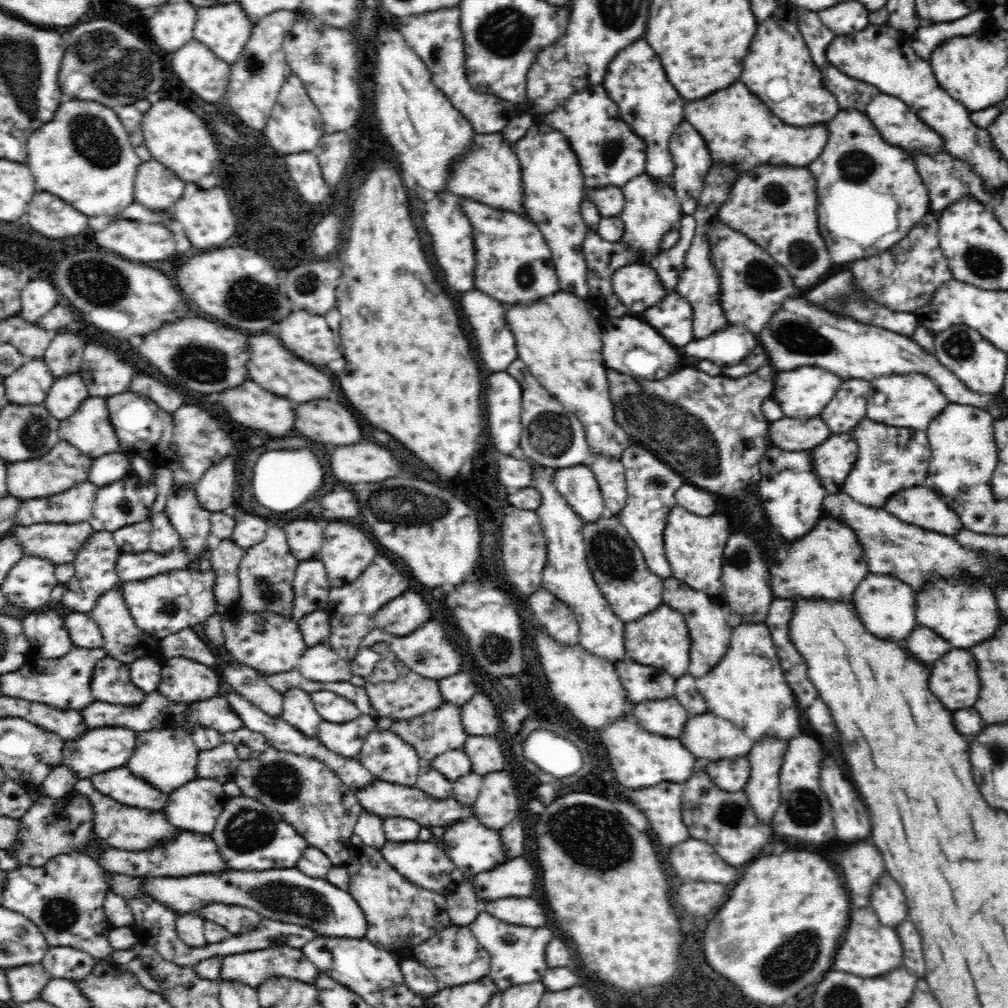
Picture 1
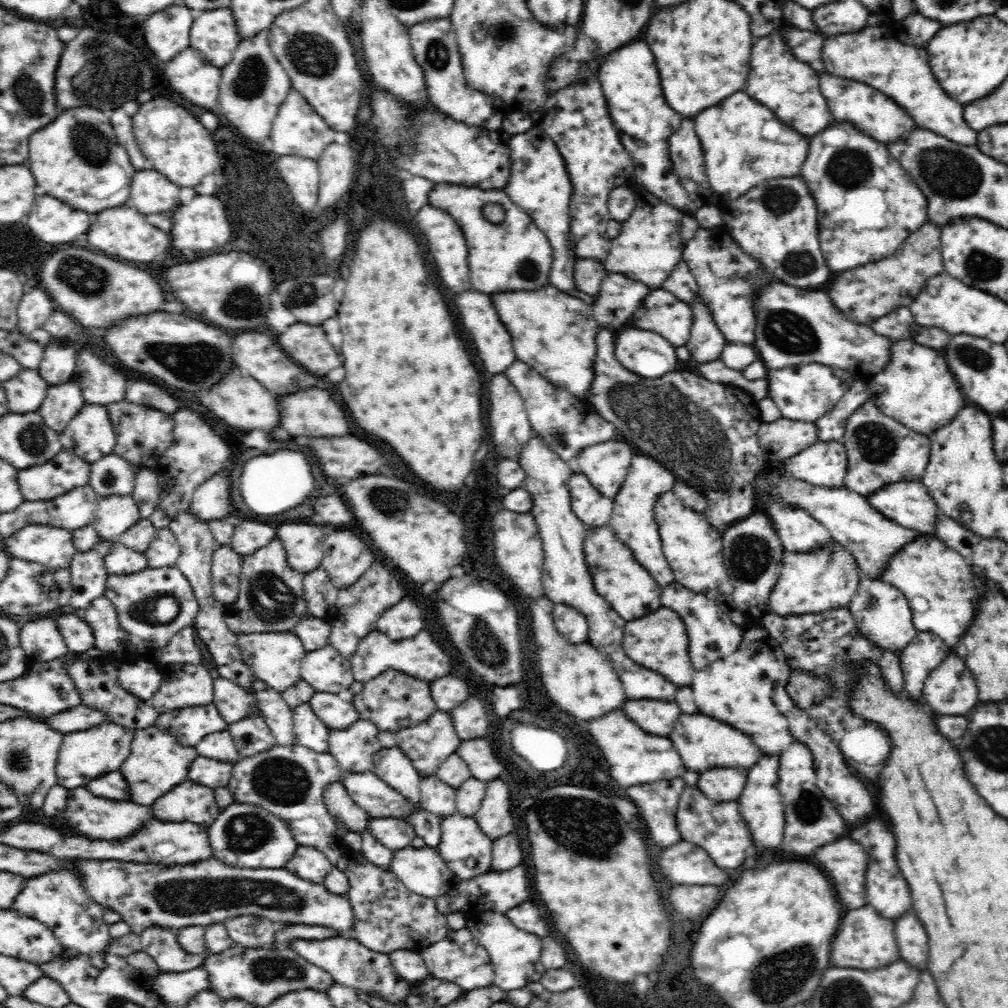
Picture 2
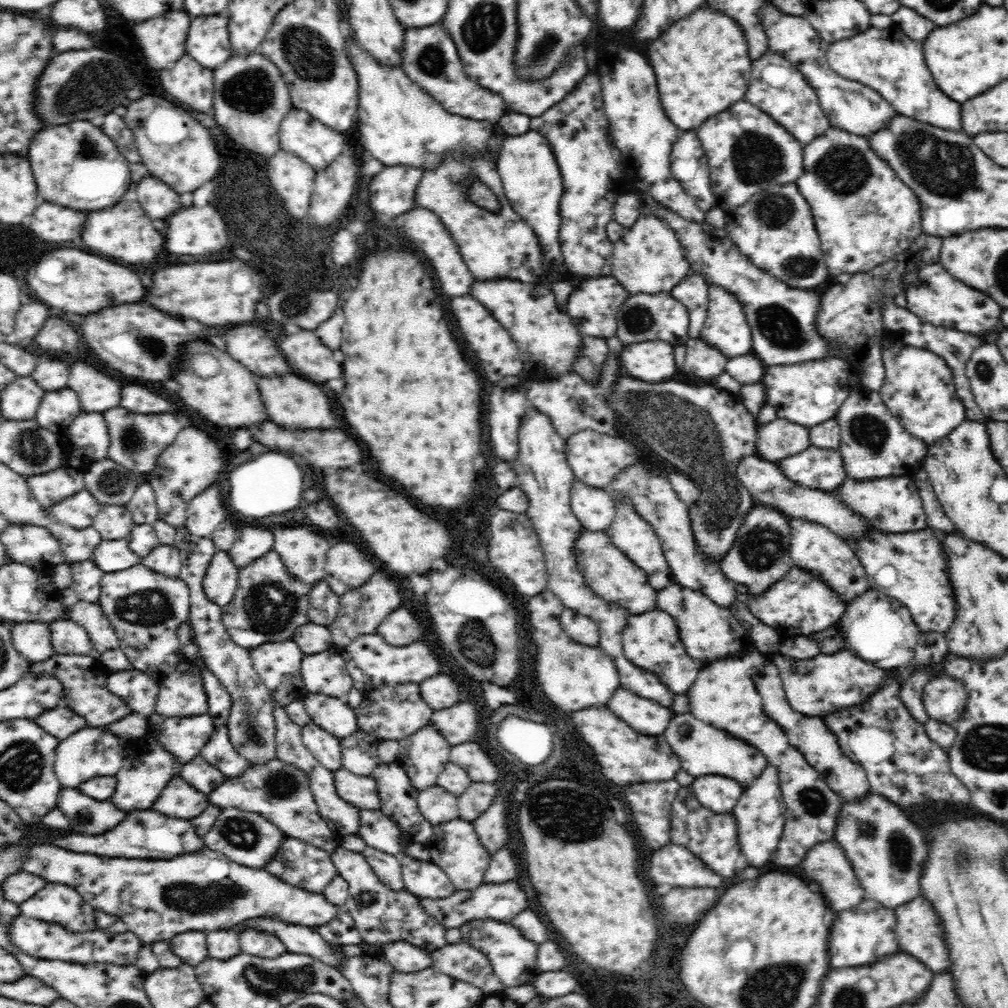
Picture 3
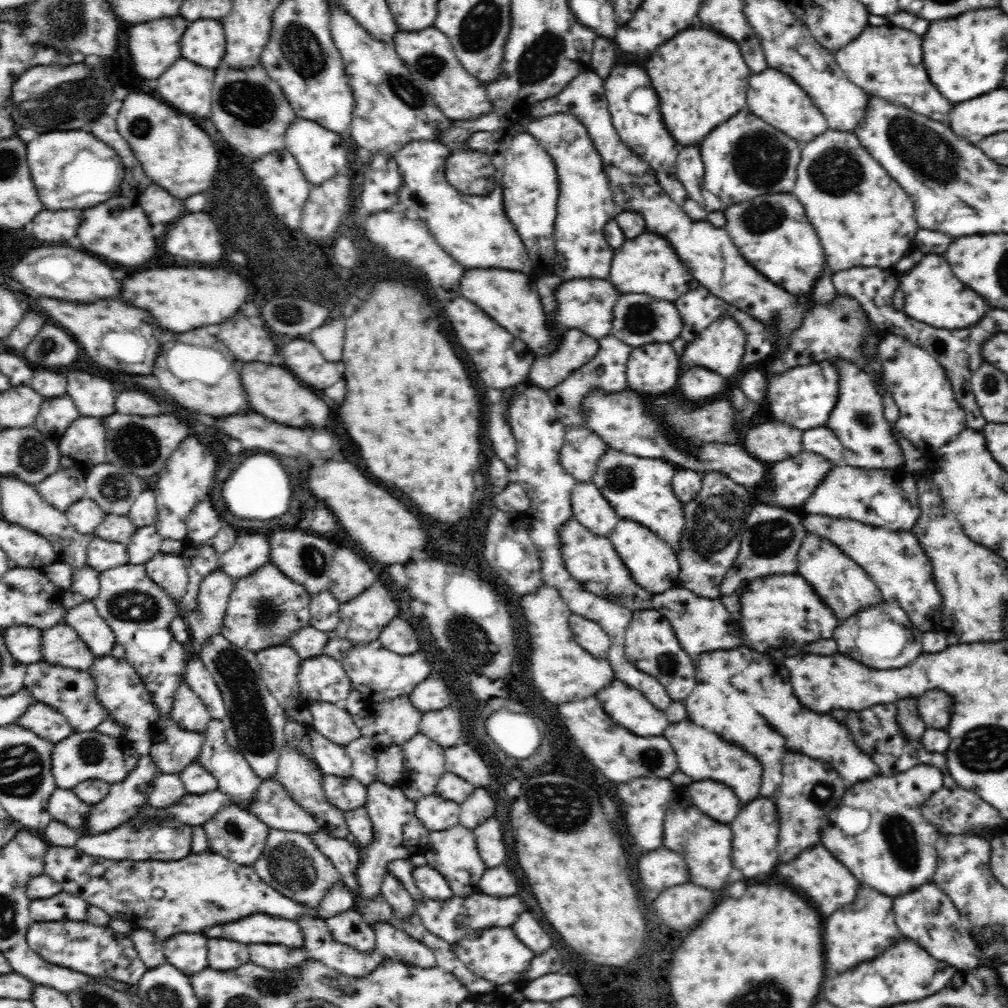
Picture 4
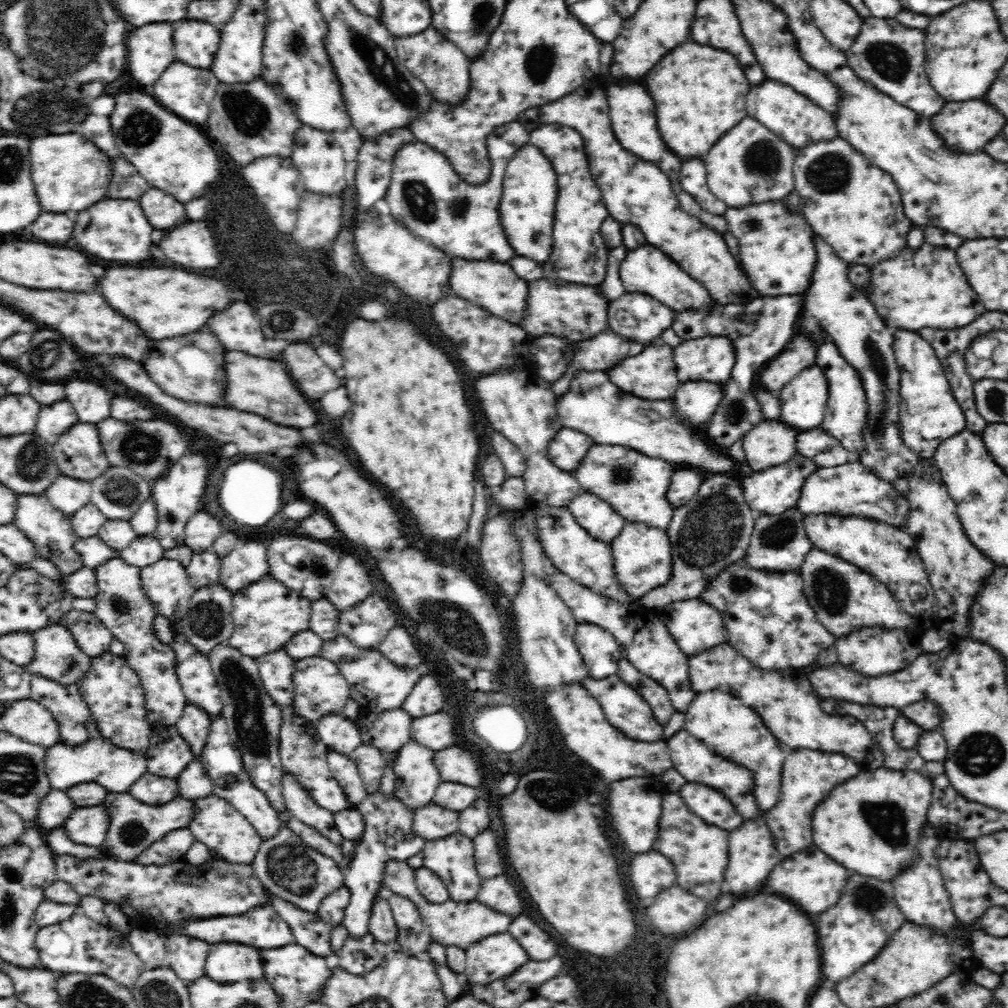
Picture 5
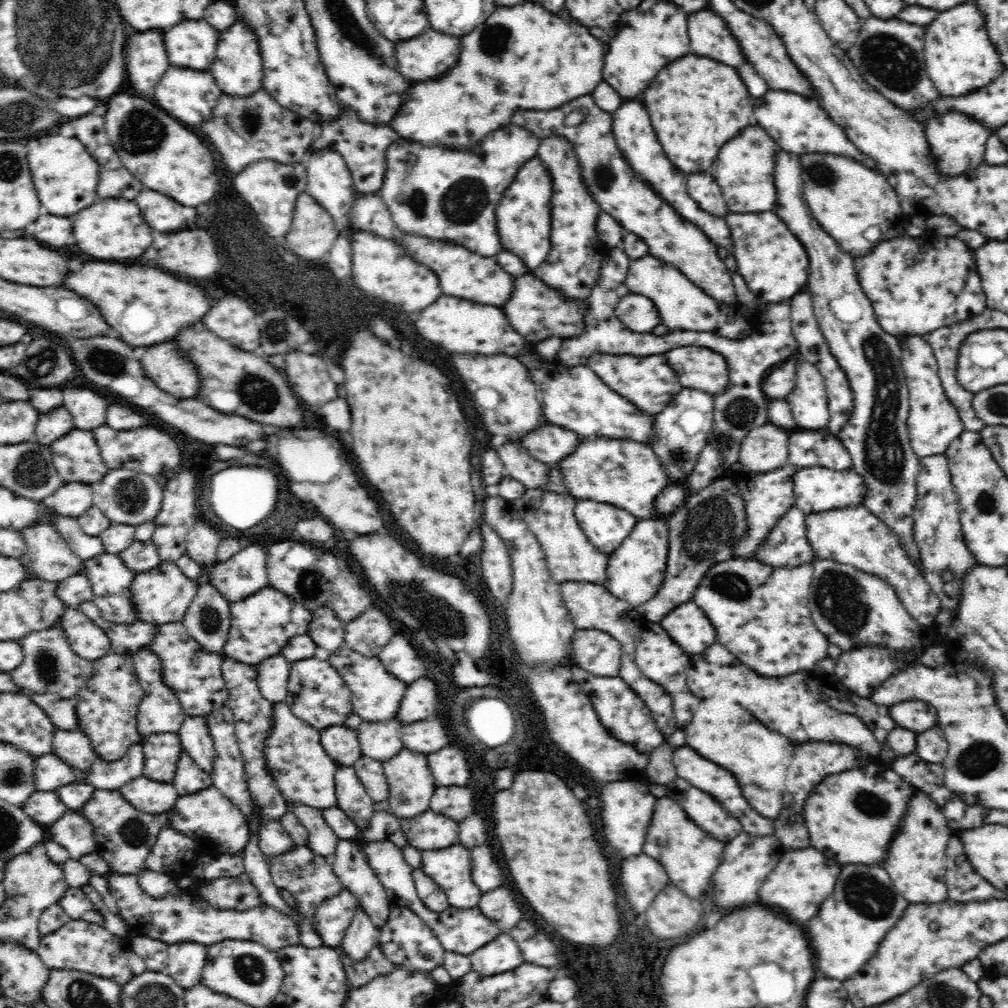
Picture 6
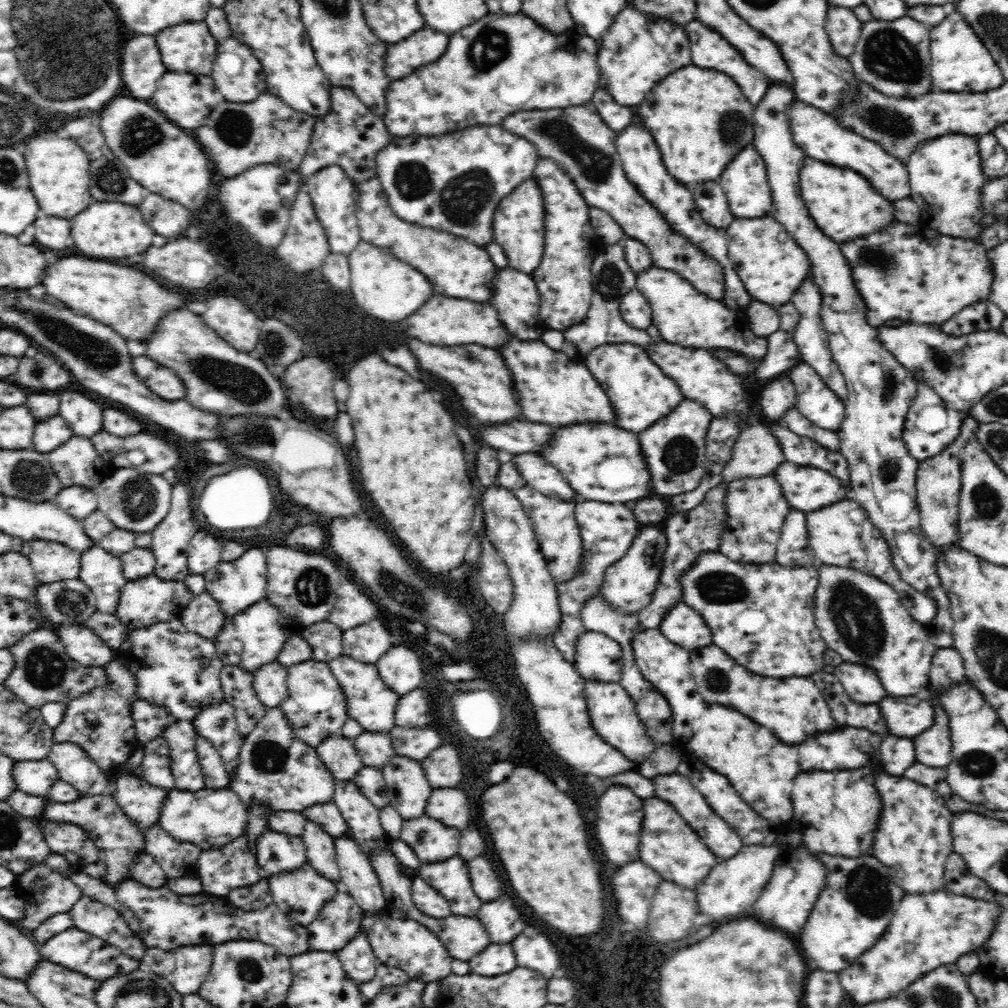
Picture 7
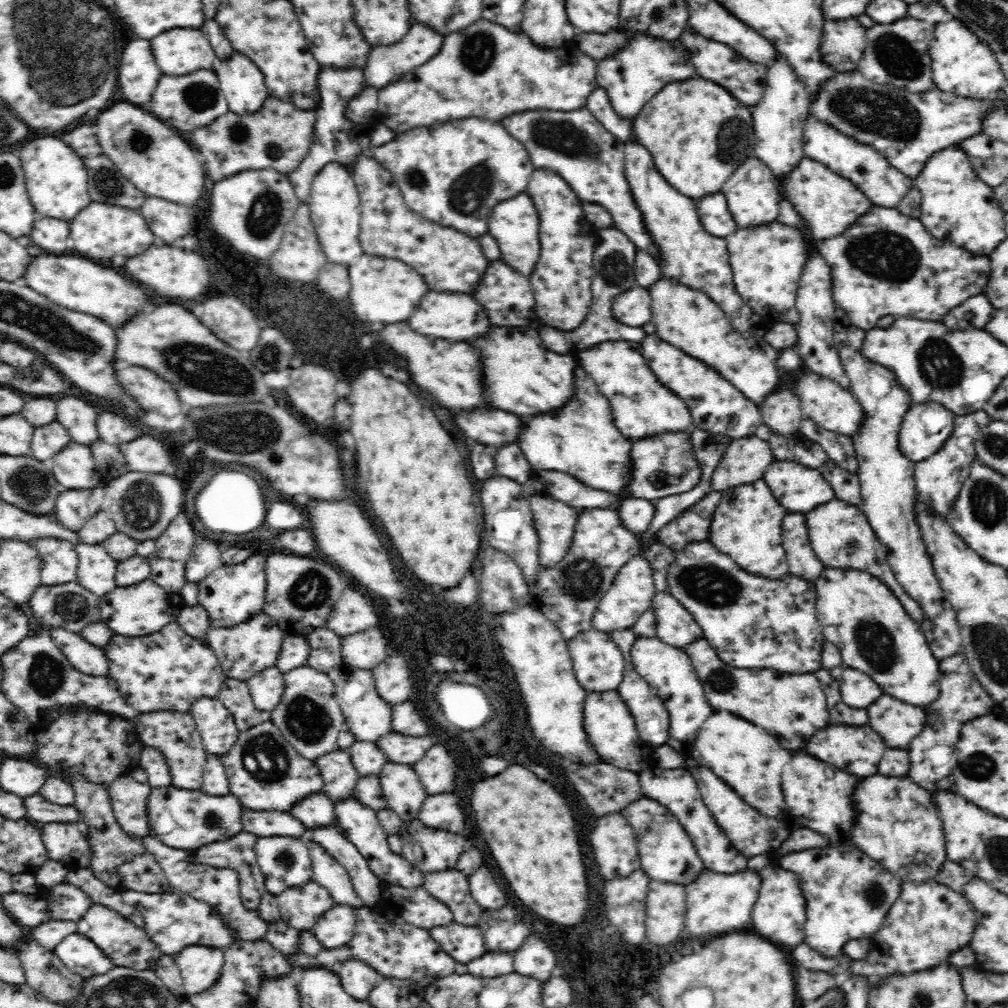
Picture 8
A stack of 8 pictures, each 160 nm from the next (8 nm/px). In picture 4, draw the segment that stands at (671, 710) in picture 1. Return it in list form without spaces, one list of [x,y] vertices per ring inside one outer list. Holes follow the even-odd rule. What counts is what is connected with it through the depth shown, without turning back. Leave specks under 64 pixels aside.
[[[614,680],[596,694],[612,720],[638,736],[660,736],[670,726],[664,712],[656,710],[638,690]]]

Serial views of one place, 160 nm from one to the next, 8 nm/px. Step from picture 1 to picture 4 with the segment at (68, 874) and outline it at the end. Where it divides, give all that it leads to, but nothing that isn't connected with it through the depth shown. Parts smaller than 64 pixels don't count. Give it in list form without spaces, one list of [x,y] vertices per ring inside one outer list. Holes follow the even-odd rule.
[[[65,891],[58,896],[37,899],[30,904],[30,917],[33,922],[84,921],[87,918],[88,904]]]

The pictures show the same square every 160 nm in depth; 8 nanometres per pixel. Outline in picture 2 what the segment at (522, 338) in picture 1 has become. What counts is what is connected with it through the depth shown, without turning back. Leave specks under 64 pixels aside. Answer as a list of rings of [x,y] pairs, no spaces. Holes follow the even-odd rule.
[[[550,284],[534,292],[500,292],[494,294],[492,300],[504,326],[510,332],[516,330],[516,334],[520,334],[520,338],[514,338],[514,352],[518,360],[538,370],[538,374],[552,384],[563,386],[579,400],[584,399],[592,411],[588,388],[594,378],[595,338],[599,330],[588,303],[568,297]]]

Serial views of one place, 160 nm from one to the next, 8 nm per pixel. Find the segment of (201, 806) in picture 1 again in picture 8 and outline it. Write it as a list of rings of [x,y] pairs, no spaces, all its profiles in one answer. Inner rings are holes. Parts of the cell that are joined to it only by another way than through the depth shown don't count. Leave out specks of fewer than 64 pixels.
[[[119,776],[106,786],[110,795],[112,812],[122,827],[122,831],[131,837],[147,837],[150,834],[146,818],[146,800],[151,786],[138,783],[130,776]]]

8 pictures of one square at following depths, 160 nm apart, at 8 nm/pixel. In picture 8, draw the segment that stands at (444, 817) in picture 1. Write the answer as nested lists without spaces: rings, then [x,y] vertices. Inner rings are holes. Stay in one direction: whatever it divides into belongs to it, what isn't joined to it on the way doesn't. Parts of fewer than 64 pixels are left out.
[[[268,721],[262,724],[254,725],[245,731],[239,731],[237,742],[220,755],[220,761],[224,765],[224,770],[229,780],[229,792],[232,793],[242,803],[244,809],[258,811],[280,811],[286,812],[304,796],[314,794],[314,792],[322,793],[322,775],[315,762],[308,760],[296,749],[290,745],[282,736],[280,729]]]

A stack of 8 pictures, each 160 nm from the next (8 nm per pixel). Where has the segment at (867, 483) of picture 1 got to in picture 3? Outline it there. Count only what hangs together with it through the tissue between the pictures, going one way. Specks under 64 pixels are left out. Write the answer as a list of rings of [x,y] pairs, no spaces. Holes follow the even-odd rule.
[[[860,386],[854,388],[838,408],[835,420],[841,431],[839,452],[850,479],[868,481],[898,476],[913,478],[923,468],[930,446],[902,427],[898,418],[889,412],[879,391]]]

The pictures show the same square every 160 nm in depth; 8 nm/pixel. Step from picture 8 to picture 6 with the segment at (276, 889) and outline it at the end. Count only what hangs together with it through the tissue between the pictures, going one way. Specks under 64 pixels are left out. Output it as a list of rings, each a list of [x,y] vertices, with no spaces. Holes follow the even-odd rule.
[[[263,820],[258,834],[260,850],[268,859],[279,857],[297,846],[278,820]]]

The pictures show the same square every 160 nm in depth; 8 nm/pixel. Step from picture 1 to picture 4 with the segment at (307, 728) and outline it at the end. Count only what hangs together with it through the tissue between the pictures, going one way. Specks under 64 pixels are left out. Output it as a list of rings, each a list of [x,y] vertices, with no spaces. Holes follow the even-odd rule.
[[[310,729],[310,738],[313,756],[323,774],[346,779],[353,776],[351,758],[346,754],[345,747],[328,740],[313,729]]]

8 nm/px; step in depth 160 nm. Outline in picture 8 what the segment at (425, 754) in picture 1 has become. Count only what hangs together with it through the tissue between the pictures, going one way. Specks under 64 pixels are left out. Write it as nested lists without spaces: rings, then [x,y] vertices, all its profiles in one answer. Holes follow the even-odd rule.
[[[388,762],[378,777],[387,808],[403,821],[414,819],[428,795],[414,768],[411,765]]]

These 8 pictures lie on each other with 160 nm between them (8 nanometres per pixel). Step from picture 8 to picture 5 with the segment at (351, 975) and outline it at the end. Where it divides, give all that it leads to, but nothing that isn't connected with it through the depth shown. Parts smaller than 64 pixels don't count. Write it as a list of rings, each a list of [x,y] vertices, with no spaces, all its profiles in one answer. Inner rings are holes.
[[[382,793],[366,795],[357,806],[364,819],[364,832],[357,840],[351,863],[344,873],[344,884],[350,892],[350,904],[346,908],[342,924],[347,934],[355,940],[364,940],[370,934],[370,918],[375,897],[382,889],[382,874],[388,860],[406,860],[410,856],[419,854],[427,843],[422,837],[412,833],[413,811],[394,796],[391,799]]]

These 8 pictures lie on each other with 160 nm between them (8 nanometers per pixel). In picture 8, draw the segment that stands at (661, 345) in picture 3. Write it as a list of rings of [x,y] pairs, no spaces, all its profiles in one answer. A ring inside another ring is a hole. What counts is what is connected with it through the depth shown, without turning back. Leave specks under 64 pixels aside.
[[[604,342],[582,350],[578,354],[578,360],[588,376],[598,384],[600,392],[610,400],[616,427],[626,439],[638,442],[668,432],[686,434],[694,428],[686,403],[656,380],[642,356],[640,344]]]

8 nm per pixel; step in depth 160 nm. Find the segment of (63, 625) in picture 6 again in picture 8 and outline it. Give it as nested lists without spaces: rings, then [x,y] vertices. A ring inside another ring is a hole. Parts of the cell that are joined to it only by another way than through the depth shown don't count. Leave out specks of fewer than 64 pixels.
[[[62,627],[49,629],[60,651],[78,672],[90,676],[104,676],[109,670],[108,657],[104,648],[92,645],[82,639],[79,633]]]

